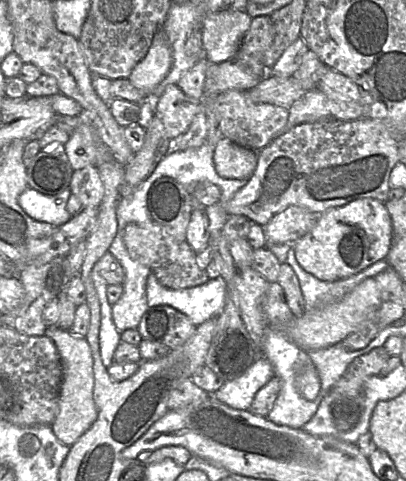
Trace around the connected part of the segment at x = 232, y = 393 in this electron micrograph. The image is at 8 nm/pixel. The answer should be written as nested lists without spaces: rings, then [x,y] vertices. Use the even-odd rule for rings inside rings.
[[[262,356],[239,377],[227,381],[213,393],[219,401],[233,409],[248,410],[255,394],[275,376],[269,360]]]

